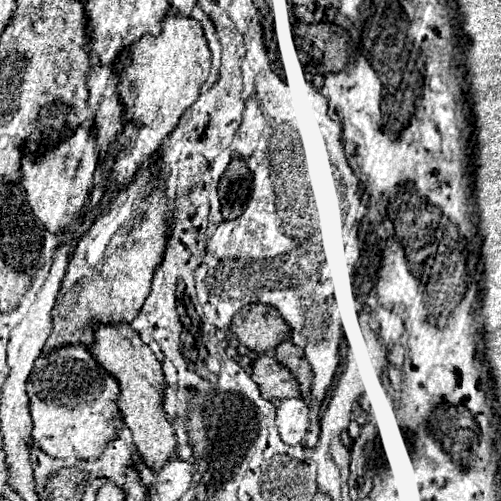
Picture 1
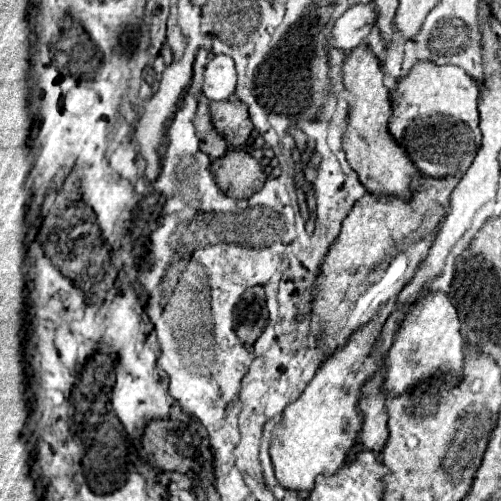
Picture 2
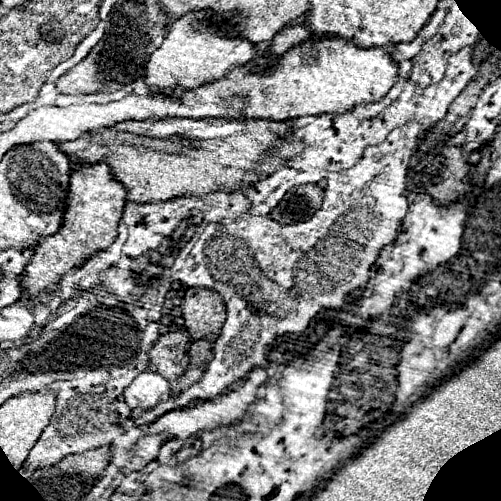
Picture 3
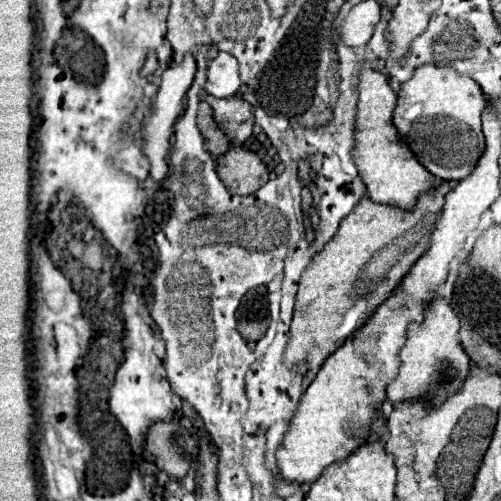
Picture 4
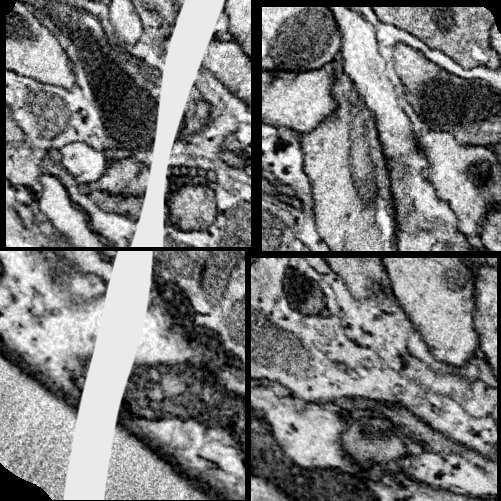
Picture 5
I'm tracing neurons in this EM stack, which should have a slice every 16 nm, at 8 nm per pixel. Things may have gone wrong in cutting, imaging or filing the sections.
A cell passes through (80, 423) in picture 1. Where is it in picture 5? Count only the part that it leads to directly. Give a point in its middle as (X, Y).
(282, 26)

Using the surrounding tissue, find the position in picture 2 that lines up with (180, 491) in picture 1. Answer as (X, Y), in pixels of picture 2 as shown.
(342, 18)

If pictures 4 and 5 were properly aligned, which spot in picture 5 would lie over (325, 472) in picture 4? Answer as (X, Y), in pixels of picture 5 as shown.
(477, 330)

